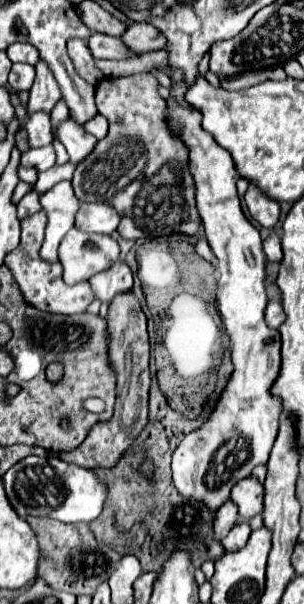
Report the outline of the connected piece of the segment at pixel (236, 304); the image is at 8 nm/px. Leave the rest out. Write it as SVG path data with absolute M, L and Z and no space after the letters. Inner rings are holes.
M173 82L173 86L171 86L173 98L167 100L167 108L169 108L169 116L167 116L169 120L167 120L167 122L169 122L169 128L171 128L173 132L177 132L177 136L181 136L181 140L189 146L189 154L191 154L191 174L193 174L195 186L197 186L197 208L199 208L199 214L201 214L201 220L203 220L203 226L205 226L207 242L209 242L213 254L215 254L217 260L219 260L219 272L221 272L221 276L219 276L219 284L217 284L217 312L219 312L221 322L223 322L223 326L225 326L225 330L227 330L227 334L229 334L229 340L231 340L231 360L233 360L235 372L233 372L233 376L231 376L227 388L225 388L225 392L221 394L221 398L219 398L215 410L211 412L207 424L203 424L203 426L201 426L199 430L195 430L195 432L187 434L187 436L183 438L183 442L177 446L177 450L175 450L175 454L173 454L173 482L175 482L177 490L179 490L183 496L193 496L193 498L197 498L197 500L203 500L209 508L213 508L213 511L216 511L228 499L229 492L231 492L231 490L229 490L229 488L231 488L231 480L241 480L241 478L245 478L247 474L251 474L251 470L253 470L257 464L265 464L265 462L269 460L269 450L271 450L271 446L273 446L273 442L275 442L275 438L277 438L279 416L281 416L281 400L271 394L271 382L273 382L273 378L277 378L277 370L281 368L281 336L279 336L277 330L273 330L273 328L269 328L269 326L265 324L265 306L267 306L267 294L265 294L265 288L267 288L265 254L263 254L259 230L245 218L245 214L243 214L243 210L241 210L241 206L239 206L239 196L237 196L237 188L235 188L235 182L237 182L239 174L237 174L237 170L235 170L233 158L231 158L231 154L229 154L225 148L221 148L221 146L215 142L215 138L213 138L209 132L205 132L205 130L201 128L201 112L191 110L191 106L185 102L185 98L183 98L185 90L187 90L185 84L175 84L175 82Z

